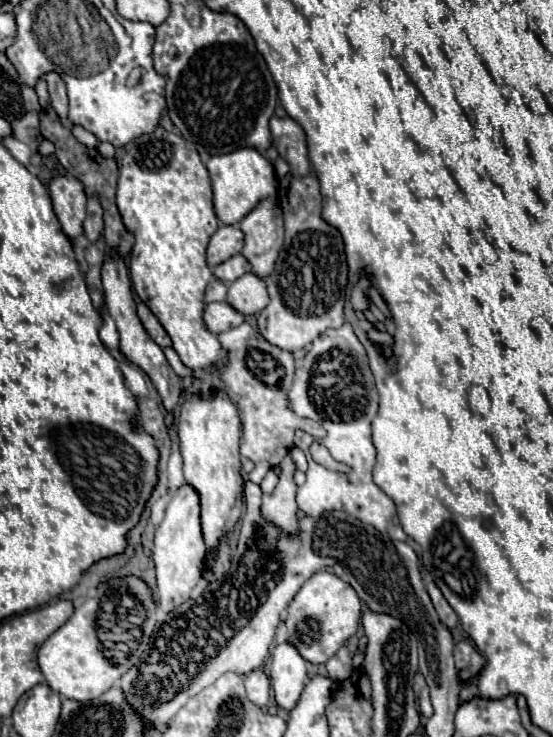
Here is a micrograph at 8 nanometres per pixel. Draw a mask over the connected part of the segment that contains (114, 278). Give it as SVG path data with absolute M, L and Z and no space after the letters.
M109 255L105 257L103 261L103 267L101 267L101 277L103 277L103 293L105 293L105 303L107 303L107 309L117 325L117 331L119 331L119 337L121 337L121 353L135 365L139 365L147 375L149 379L153 381L153 385L157 387L159 395L163 397L163 407L167 411L173 411L173 407L177 405L179 401L179 395L181 395L181 389L183 389L183 379L179 375L175 375L175 371L171 369L171 365L167 363L161 347L147 335L145 327L141 325L139 317L137 317L137 311L135 311L135 301L133 301L133 293L131 293L131 279L129 279L129 271L127 271L127 265L123 259L119 259L119 255Z

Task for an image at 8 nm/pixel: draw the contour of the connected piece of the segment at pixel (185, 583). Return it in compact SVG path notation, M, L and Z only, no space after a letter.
M183 485L171 499L165 519L161 521L159 529L155 531L155 547L153 547L153 561L157 569L157 591L159 591L159 609L165 613L173 611L177 605L189 599L193 587L197 585L203 561L205 561L205 543L201 535L199 523L199 495L193 487Z

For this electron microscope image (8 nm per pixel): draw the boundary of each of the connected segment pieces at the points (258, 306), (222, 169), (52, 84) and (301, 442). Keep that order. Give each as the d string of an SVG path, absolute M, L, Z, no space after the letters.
M247 273L229 285L227 303L245 315L257 315L267 307L267 285L255 273Z
M243 147L227 155L215 155L207 161L207 171L213 183L215 213L223 225L233 225L243 219L261 199L277 193L277 175L263 153L253 147Z
M49 71L49 73L45 75L45 79L47 79L47 83L49 83L49 95L51 95L51 105L53 105L53 109L55 109L57 115L61 117L61 123L63 123L67 129L71 129L73 123L67 119L67 91L65 91L65 83L63 83L61 75L55 73L55 71Z
M297 431L295 433L295 447L299 447L307 455L307 459L309 459L309 445L311 443L313 443L313 437L311 435L307 435L303 431Z

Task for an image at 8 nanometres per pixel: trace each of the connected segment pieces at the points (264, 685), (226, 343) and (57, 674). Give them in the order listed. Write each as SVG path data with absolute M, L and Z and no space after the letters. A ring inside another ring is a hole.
M255 669L251 673L247 673L243 677L245 681L245 689L247 689L247 697L249 701L253 701L255 705L263 707L269 701L269 677L265 675L263 669Z
M241 323L231 331L219 333L219 341L223 349L229 353L229 359L225 365L213 367L211 373L223 381L227 395L233 399L233 403L239 405L243 413L241 455L245 455L255 463L255 469L249 473L249 481L259 485L267 475L267 471L275 469L281 463L281 459L291 451L293 433L303 423L303 419L297 417L295 411L291 411L287 399L287 391L291 389L295 375L295 357L291 351L283 351L267 343L267 339L263 339L263 335L259 335L259 331L255 331L249 323ZM277 367L283 369L283 377L273 387L269 387L263 381L263 375L273 373Z
M139 577L109 581L99 587L95 597L75 607L67 623L39 647L39 669L55 693L81 703L97 699L139 661L151 643L153 627L155 603L149 587Z

